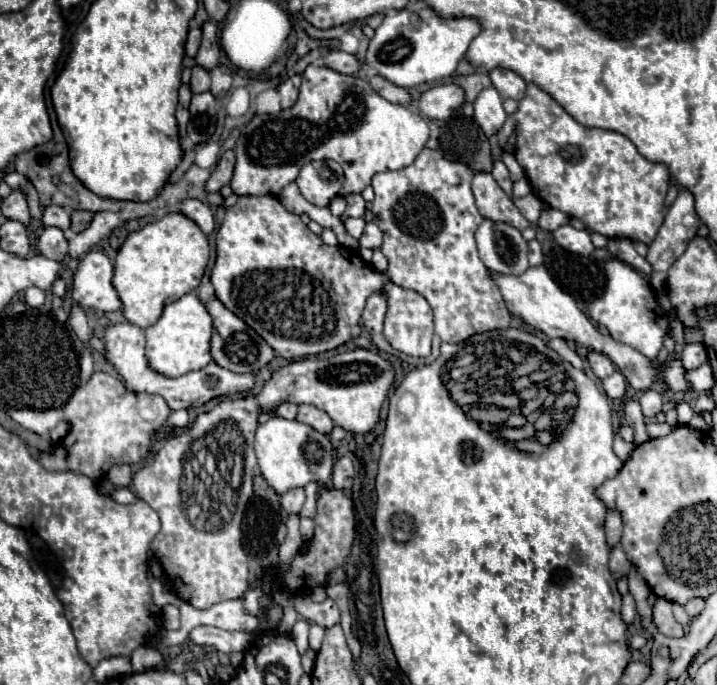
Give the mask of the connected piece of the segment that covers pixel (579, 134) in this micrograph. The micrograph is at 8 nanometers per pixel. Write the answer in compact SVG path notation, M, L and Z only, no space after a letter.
M528 84L524 100L518 110L506 118L504 128L498 132L500 144L506 144L510 136L516 136L516 160L526 170L532 186L538 190L538 198L564 214L582 220L590 230L600 232L608 238L632 238L650 244L664 222L666 206L664 198L668 192L670 172L664 164L648 162L636 146L622 134L598 128L586 128L578 124L550 94L534 84Z

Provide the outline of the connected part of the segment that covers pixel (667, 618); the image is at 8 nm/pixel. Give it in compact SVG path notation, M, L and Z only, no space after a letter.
M656 598L654 604L654 624L658 626L658 630L666 636L674 636L674 638L682 638L684 636L684 628L674 620L672 616L672 604L664 598Z

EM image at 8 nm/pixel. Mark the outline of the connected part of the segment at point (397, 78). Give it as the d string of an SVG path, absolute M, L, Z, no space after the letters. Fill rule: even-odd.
M422 8L418 12L414 12L414 10L392 12L376 28L374 38L368 44L368 52L366 52L364 62L370 68L374 68L378 76L382 76L384 80L392 82L394 86L414 88L414 86L430 84L430 82L436 82L436 80L442 80L442 78L450 78L452 76L452 72L456 70L458 62L464 58L464 54L468 50L468 44L476 38L478 32L480 32L480 24L476 20L472 20L472 18L442 18L442 16L434 14L430 8ZM398 38L406 38L402 50L394 48L394 42L398 42Z

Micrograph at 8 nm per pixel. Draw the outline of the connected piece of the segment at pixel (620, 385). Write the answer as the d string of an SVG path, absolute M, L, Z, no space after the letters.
M616 370L614 374L610 374L608 378L602 380L602 386L604 386L604 392L608 398L616 400L616 398L624 398L624 392L626 392L626 378L622 376L620 370Z

